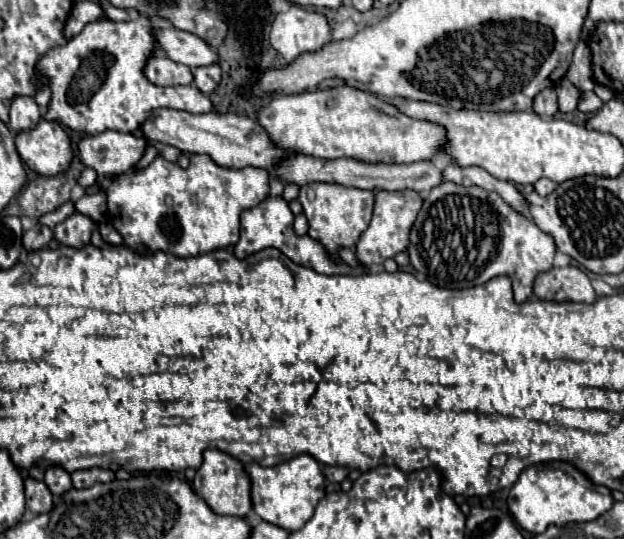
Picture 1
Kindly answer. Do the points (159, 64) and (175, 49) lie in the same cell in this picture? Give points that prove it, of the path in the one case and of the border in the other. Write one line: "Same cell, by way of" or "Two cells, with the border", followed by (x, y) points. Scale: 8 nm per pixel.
Two cells, with the border (158, 51), (164, 52), (172, 61), (187, 65), (193, 70)

